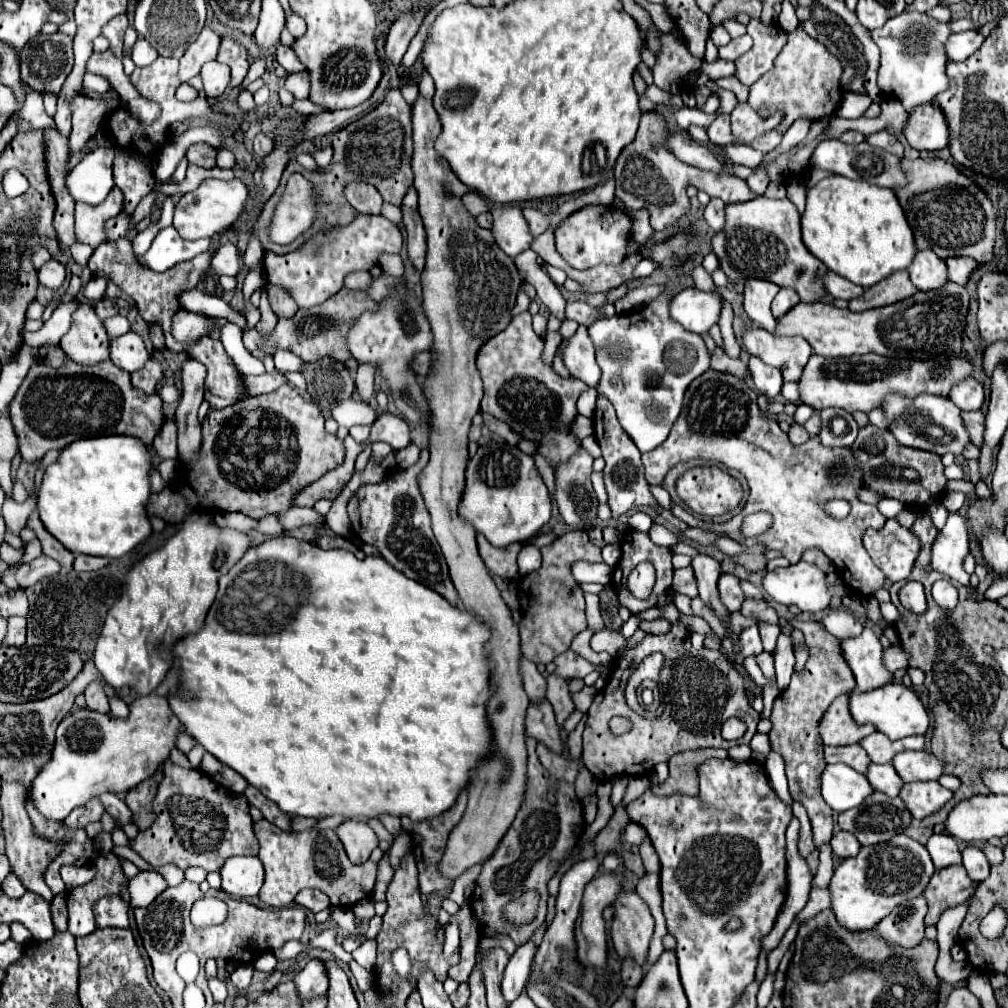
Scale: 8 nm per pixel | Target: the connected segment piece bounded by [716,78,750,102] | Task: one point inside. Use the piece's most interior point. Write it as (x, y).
(734, 84)

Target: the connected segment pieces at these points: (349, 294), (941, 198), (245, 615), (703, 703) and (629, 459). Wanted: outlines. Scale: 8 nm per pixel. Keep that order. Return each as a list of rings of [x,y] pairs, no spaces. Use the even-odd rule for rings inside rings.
[[[342,288],[336,296],[332,296],[324,304],[318,304],[314,308],[298,308],[298,312],[292,318],[278,318],[278,324],[270,336],[252,328],[250,332],[244,334],[244,346],[250,352],[254,352],[256,348],[262,348],[264,354],[272,354],[276,348],[290,350],[296,356],[300,356],[304,362],[314,362],[318,358],[330,356],[346,364],[346,368],[354,374],[358,364],[354,364],[354,358],[350,356],[350,352],[346,352],[346,332],[350,330],[350,324],[354,324],[354,320],[358,320],[362,312],[370,312],[374,304],[376,302],[366,292]]]
[[[904,158],[902,168],[908,176],[908,186],[894,192],[906,212],[908,224],[912,226],[918,250],[928,248],[942,260],[950,256],[970,256],[978,262],[990,262],[996,242],[996,212],[988,194],[952,162],[942,158]]]
[[[276,536],[248,548],[240,562],[220,578],[220,590],[202,632],[186,636],[174,646],[176,668],[182,670],[180,686],[188,688],[196,700],[184,700],[174,694],[174,698],[170,698],[170,708],[198,744],[222,764],[234,768],[248,784],[276,802],[286,814],[304,818],[340,814],[364,822],[390,814],[420,822],[452,808],[458,800],[458,792],[470,786],[471,772],[493,751],[492,732],[486,716],[486,704],[492,694],[484,650],[486,640],[490,640],[490,628],[486,628],[482,620],[474,620],[464,608],[454,608],[444,596],[402,576],[402,572],[378,556],[358,560],[348,550],[322,550],[314,542]]]
[[[674,622],[672,630],[668,634],[658,634],[658,636],[648,634],[634,650],[628,650],[624,656],[616,658],[614,664],[612,664],[612,672],[610,672],[610,678],[608,678],[604,690],[600,690],[596,694],[596,698],[588,710],[588,722],[586,722],[586,730],[584,730],[584,754],[582,756],[584,756],[586,768],[600,782],[610,780],[616,774],[642,776],[642,774],[646,774],[646,770],[652,770],[656,764],[668,762],[674,754],[680,754],[686,750],[700,750],[700,748],[726,748],[728,750],[730,746],[736,746],[736,744],[748,744],[752,734],[756,732],[756,724],[760,720],[760,714],[756,714],[756,710],[752,710],[752,706],[746,698],[744,678],[738,674],[738,670],[730,662],[726,662],[726,658],[718,650],[708,650],[708,648],[694,650],[690,644],[690,632],[682,622]],[[644,652],[662,652],[666,656],[666,664],[664,664],[660,676],[662,676],[662,688],[666,694],[664,702],[668,706],[664,708],[664,714],[658,720],[642,720],[642,718],[638,718],[638,714],[632,712],[632,716],[636,716],[636,718],[630,718],[634,722],[632,730],[628,734],[614,736],[608,728],[608,722],[612,716],[630,716],[626,698],[622,696],[622,690],[626,688],[626,682],[630,678],[630,670],[634,668],[634,660],[642,660]],[[728,718],[740,718],[746,722],[748,730],[740,740],[728,742],[720,736],[720,728]]]
[[[598,396],[598,402],[596,402],[596,412],[594,412],[594,434],[596,434],[596,442],[600,444],[602,448],[602,458],[606,462],[606,468],[604,468],[604,482],[606,482],[606,492],[608,492],[608,506],[612,512],[612,517],[618,520],[622,514],[626,514],[628,510],[632,508],[640,508],[640,506],[654,506],[658,508],[658,512],[670,522],[676,526],[676,530],[684,532],[688,526],[674,518],[672,512],[668,510],[662,510],[658,506],[658,502],[654,500],[654,496],[650,494],[650,486],[644,478],[644,466],[642,466],[642,460],[640,460],[640,452],[638,448],[634,448],[634,442],[626,436],[626,432],[622,432],[622,426],[618,424],[618,418],[614,416],[614,406]]]

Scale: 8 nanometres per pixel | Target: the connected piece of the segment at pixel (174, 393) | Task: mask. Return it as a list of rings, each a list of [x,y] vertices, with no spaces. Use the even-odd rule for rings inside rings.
[[[168,384],[160,386],[156,394],[158,394],[158,396],[160,396],[164,402],[168,402],[168,404],[174,404],[174,402],[178,402],[178,398],[180,398],[180,392],[178,392],[178,388],[176,388],[176,386],[168,386]]]

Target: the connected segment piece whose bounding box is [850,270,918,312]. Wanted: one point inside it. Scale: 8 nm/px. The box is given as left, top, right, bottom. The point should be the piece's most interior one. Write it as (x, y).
(897, 287)

